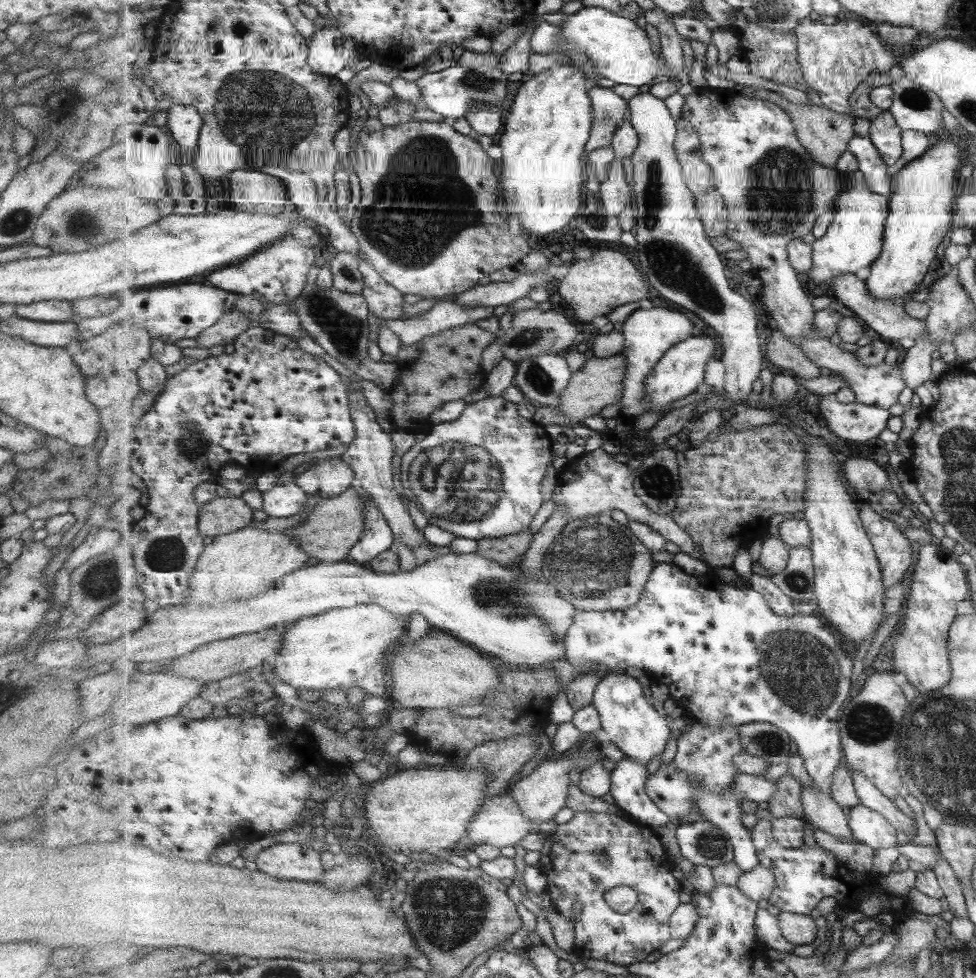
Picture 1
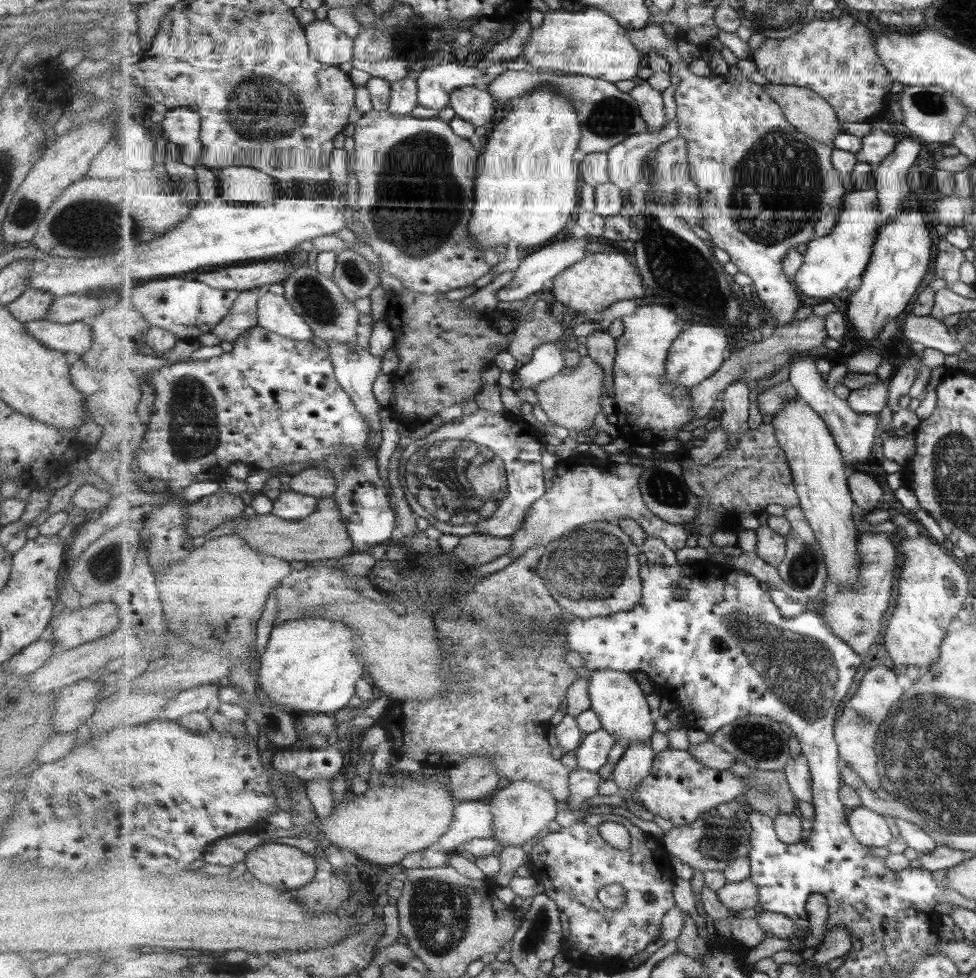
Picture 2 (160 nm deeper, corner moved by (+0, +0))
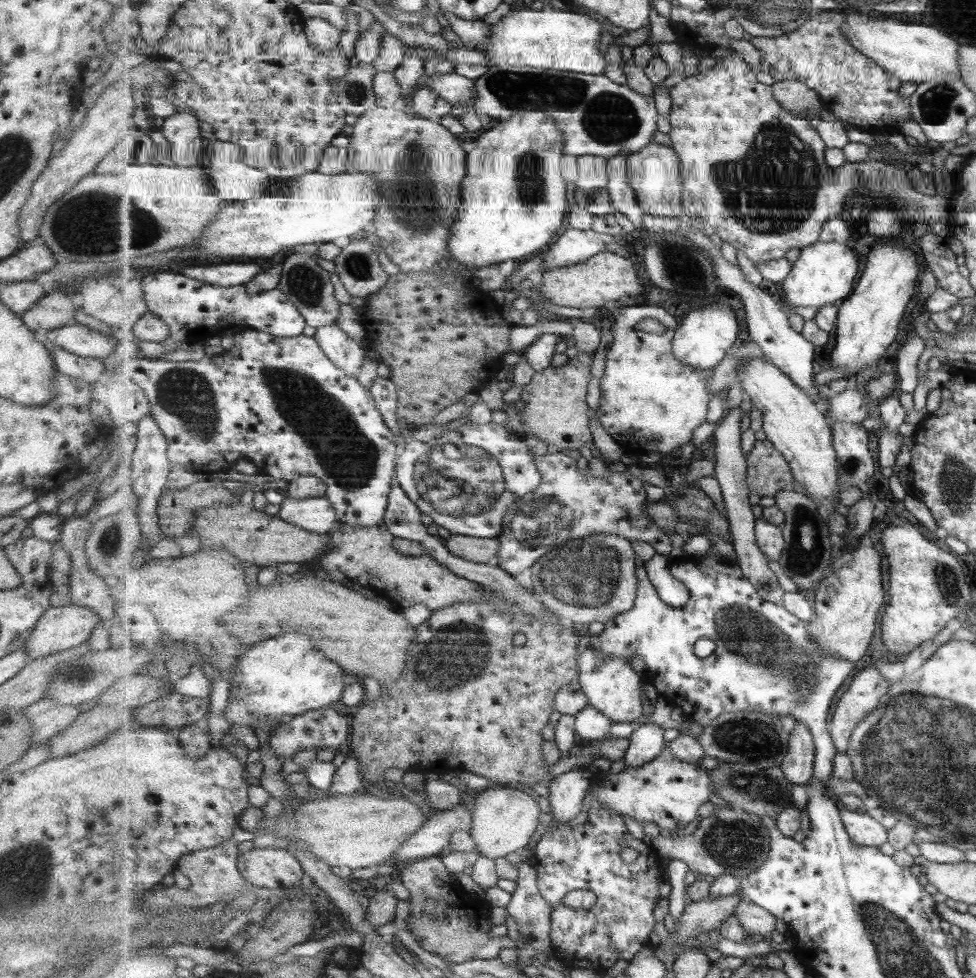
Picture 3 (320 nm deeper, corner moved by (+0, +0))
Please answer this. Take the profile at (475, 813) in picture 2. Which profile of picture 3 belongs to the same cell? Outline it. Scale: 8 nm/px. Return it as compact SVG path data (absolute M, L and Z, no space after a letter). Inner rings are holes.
M461 805L453 810L431 812L431 818L414 832L396 852L396 856L408 863L427 857L441 856L456 830L468 830L473 822L473 813Z

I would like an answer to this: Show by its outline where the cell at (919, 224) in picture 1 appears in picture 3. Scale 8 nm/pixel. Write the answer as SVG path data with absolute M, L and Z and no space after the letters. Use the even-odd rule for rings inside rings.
M892 239L883 240L867 254L864 273L853 293L844 299L838 314L835 344L830 354L833 366L847 374L856 375L887 354L887 348L897 340L899 324L905 316L913 294L917 292L917 282L921 266L916 252L903 245L893 246Z

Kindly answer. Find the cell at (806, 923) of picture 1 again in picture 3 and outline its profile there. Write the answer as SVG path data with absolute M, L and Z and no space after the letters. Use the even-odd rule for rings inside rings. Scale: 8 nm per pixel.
M742 900L741 904L735 909L734 916L739 920L740 925L751 935L769 935L773 930L782 930L779 919L773 916L768 910L749 902Z

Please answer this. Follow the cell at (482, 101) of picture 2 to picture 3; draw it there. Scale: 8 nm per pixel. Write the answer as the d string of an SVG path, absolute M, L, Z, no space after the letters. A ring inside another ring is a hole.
M454 71L431 76L425 74L423 81L451 105L460 104L468 108L468 102L476 95L475 79L460 76Z

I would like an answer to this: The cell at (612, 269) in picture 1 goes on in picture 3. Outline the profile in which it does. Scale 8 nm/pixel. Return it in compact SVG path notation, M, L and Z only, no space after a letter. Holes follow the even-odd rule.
M603 251L587 259L587 262L573 266L555 268L545 272L542 278L542 294L555 306L569 306L573 308L596 308L602 312L605 302L619 300L621 296L635 296L641 294L645 288L639 282L637 270L629 258L624 258L609 251Z

